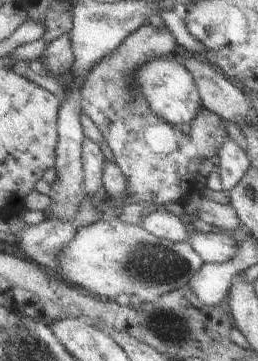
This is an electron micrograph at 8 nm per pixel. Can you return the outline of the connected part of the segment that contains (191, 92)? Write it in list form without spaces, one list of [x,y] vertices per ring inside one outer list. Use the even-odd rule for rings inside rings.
[[[159,57],[151,59],[138,70],[134,77],[136,87],[142,90],[152,109],[161,115],[167,122],[181,125],[182,122],[191,122],[204,107],[198,84],[194,74],[178,59],[178,57]]]

